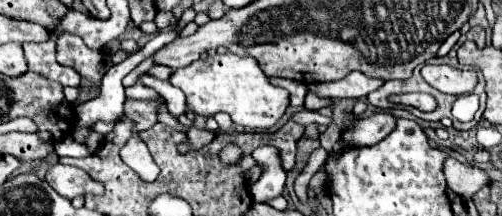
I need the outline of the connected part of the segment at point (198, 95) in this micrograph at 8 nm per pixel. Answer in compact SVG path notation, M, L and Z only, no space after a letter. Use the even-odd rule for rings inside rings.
M215 53L205 59L197 59L183 69L177 69L169 81L185 93L189 111L203 117L223 111L233 119L235 125L241 127L265 131L273 127L289 107L289 91L273 85L253 57Z

